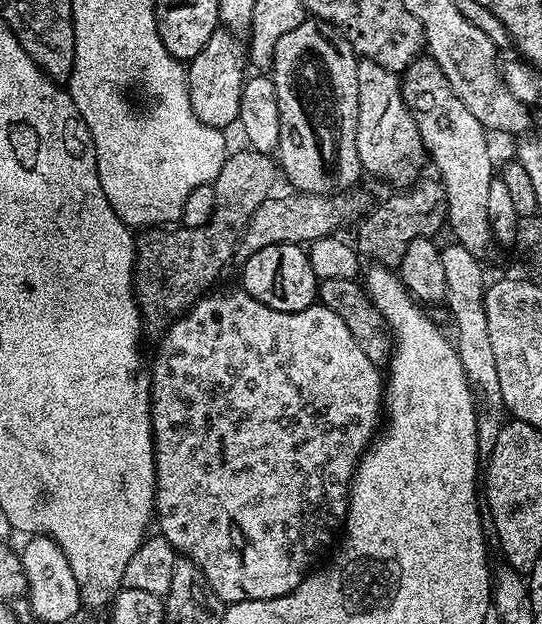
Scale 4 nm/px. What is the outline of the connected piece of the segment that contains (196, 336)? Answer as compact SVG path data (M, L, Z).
M242 289L236 291L216 291L205 294L203 297L193 303L192 308L187 311L180 319L175 319L170 326L163 332L164 340L156 347L156 356L152 359L152 367L150 366L150 386L152 388L152 452L154 453L154 461L156 462L156 502L154 504L154 519L160 527L159 534L164 536L166 541L170 541L170 545L183 558L192 559L194 565L198 565L198 569L202 569L202 573L206 577L206 581L210 585L210 589L214 589L214 593L219 597L225 605L229 603L237 603L238 601L258 601L259 599L273 599L274 597L282 597L286 593L290 593L300 582L304 580L304 576L313 570L312 562L316 559L316 554L327 545L332 539L332 534L341 530L344 518L348 515L348 497L352 485L352 476L356 474L356 466L360 464L361 457L368 450L373 439L376 438L382 427L382 408L384 405L384 384L381 368L374 361L370 361L370 357L366 357L366 353L362 353L362 345L358 345L358 341L354 341L354 337L350 333L350 329L346 329L344 322L339 319L338 313L326 309L323 305L313 305L302 309L301 311L279 311L278 309L270 309L266 305L262 305L262 301L258 301L254 297L250 297Z

